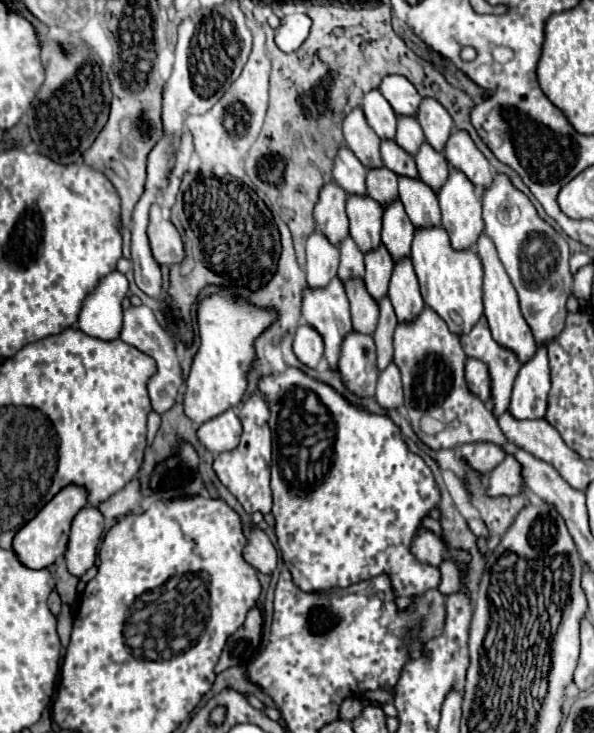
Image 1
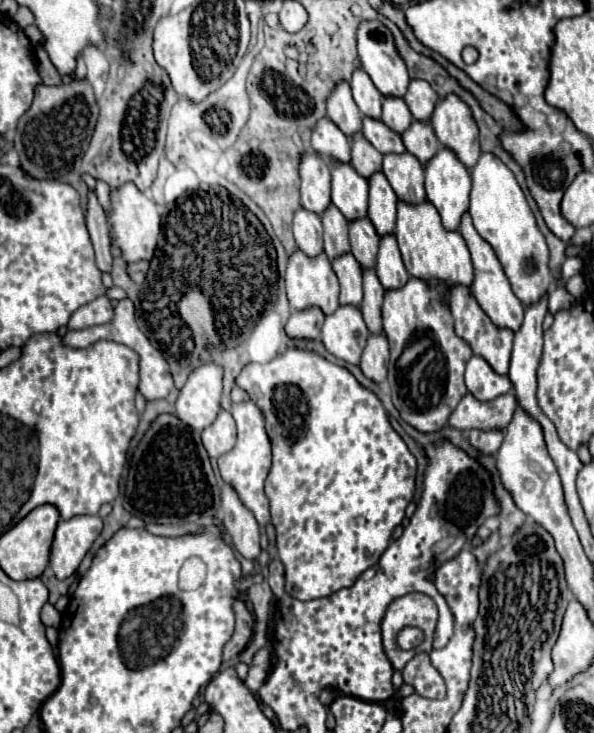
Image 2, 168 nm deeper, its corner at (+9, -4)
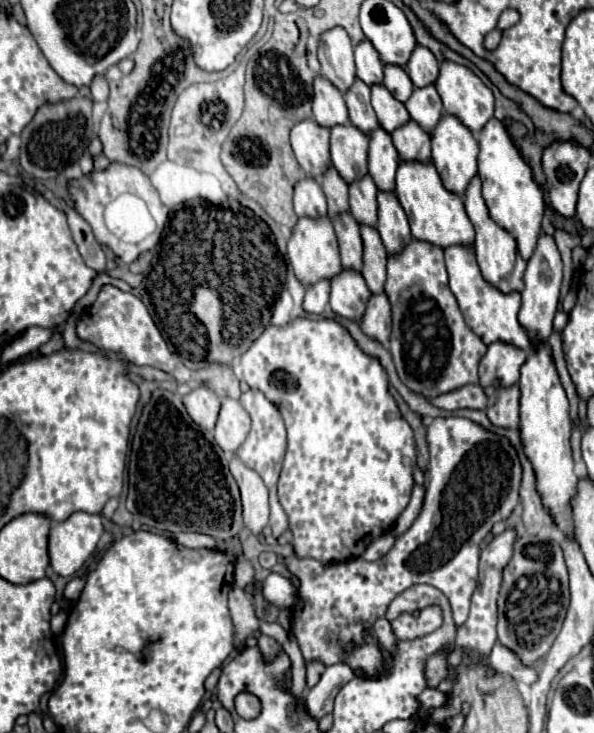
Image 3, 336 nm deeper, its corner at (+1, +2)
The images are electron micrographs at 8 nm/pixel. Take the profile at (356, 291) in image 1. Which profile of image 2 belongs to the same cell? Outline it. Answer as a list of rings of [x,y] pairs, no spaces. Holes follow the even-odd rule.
[[[344,253],[332,261],[332,267],[340,281],[340,303],[360,305],[362,299],[362,283],[360,283],[360,263],[354,259],[352,253]]]

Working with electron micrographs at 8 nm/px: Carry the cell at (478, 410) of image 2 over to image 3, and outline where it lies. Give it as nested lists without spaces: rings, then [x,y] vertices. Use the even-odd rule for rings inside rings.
[[[464,385],[452,393],[436,397],[432,403],[446,411],[456,411],[456,409],[484,411],[488,407],[488,395],[484,393],[484,389],[480,385]]]

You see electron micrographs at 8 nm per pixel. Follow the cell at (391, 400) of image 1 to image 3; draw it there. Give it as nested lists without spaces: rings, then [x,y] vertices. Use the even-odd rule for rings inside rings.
[[[384,293],[370,297],[366,313],[362,317],[362,331],[374,341],[380,341],[384,347],[388,347],[388,337],[392,333],[392,313],[388,297]]]

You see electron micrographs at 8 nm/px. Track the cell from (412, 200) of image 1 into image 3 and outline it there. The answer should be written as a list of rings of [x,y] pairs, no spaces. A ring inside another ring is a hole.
[[[408,121],[404,127],[392,133],[400,161],[428,161],[430,163],[430,137],[414,123]]]

